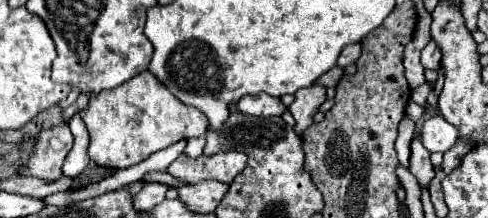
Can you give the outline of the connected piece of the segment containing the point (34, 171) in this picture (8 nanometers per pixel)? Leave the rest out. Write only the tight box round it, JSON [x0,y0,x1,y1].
[17,125,73,181]

